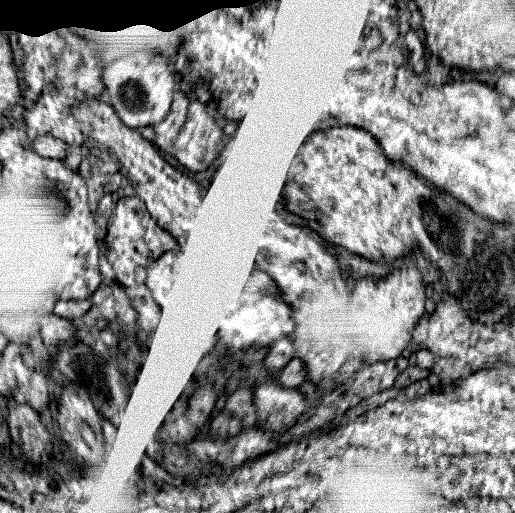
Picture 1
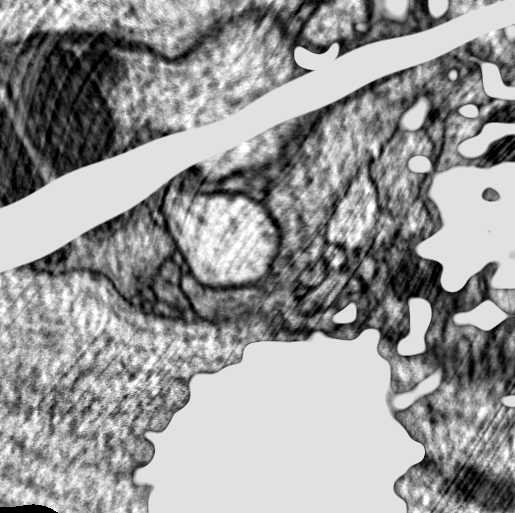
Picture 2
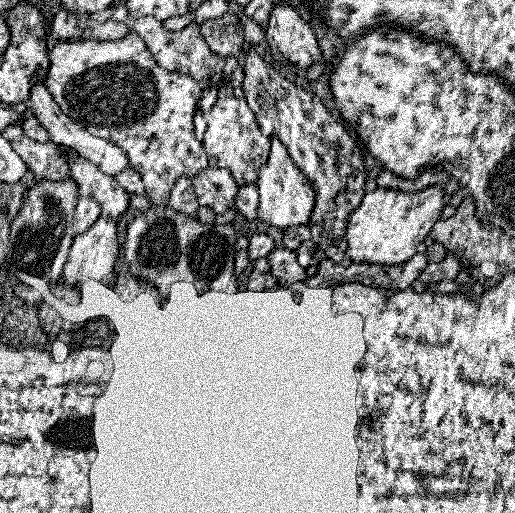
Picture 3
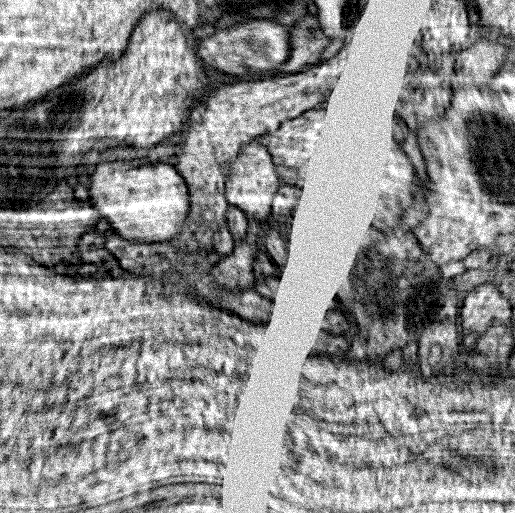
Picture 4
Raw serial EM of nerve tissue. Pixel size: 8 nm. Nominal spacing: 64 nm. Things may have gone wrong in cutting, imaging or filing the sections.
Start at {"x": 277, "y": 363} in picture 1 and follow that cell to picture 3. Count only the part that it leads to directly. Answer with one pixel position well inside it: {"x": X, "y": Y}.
{"x": 293, "y": 236}

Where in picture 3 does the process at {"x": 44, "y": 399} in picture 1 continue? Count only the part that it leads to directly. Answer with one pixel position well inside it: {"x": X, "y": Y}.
{"x": 93, "y": 257}

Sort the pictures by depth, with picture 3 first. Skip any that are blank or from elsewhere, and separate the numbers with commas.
3, 2, 4, 1

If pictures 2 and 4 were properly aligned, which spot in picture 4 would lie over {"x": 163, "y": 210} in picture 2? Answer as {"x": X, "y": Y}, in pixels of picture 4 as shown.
{"x": 90, "y": 188}

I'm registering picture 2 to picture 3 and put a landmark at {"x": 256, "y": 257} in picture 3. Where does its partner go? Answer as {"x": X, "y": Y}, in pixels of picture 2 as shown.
{"x": 364, "y": 277}

